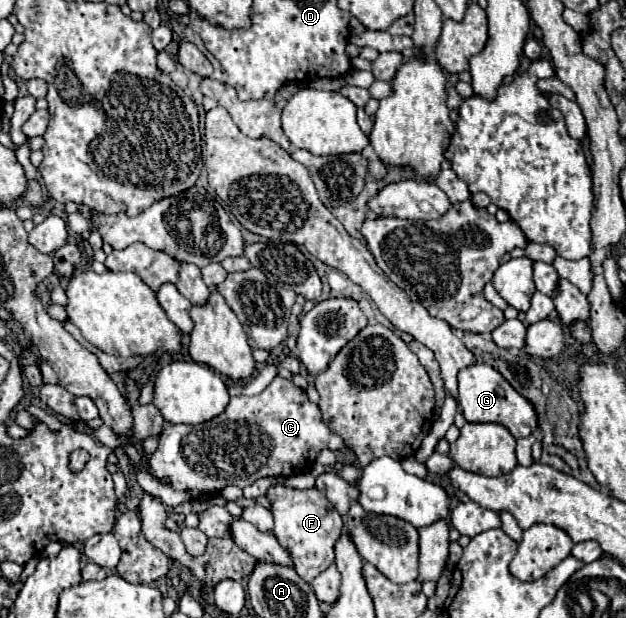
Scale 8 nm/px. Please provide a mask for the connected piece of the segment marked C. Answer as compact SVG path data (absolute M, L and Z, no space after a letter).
M275 377L259 395L231 397L225 413L217 415L211 421L199 425L167 425L161 431L157 451L149 457L149 473L157 481L165 481L175 491L189 491L191 499L201 501L219 495L219 491L225 489L227 485L247 487L255 483L259 477L271 475L289 477L295 475L297 471L311 469L317 453L323 447L339 451L345 447L345 443L337 435L329 433L329 429L325 429L319 407L307 399L307 393L301 387L293 385L289 379Z

